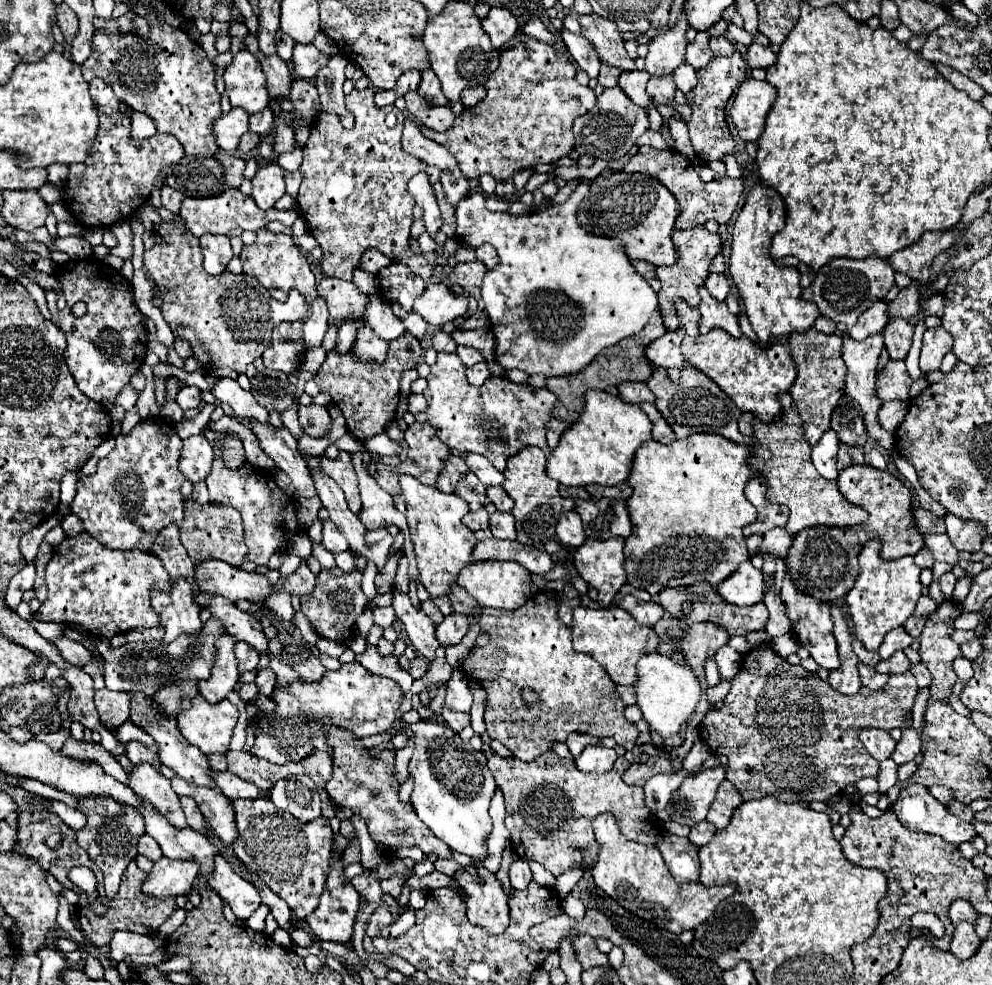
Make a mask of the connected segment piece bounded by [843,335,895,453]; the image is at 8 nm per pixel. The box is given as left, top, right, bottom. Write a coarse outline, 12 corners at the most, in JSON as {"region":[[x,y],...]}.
{"region":[[883,335],[865,341],[847,337],[845,393],[863,411],[869,435],[887,451],[895,437],[877,423],[873,395]]}

